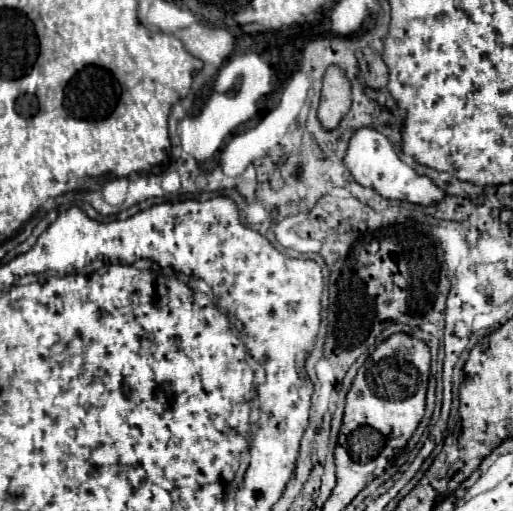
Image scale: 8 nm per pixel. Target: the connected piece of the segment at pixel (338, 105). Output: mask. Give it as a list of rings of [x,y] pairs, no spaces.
[[[334,64],[328,66],[324,74],[322,98],[318,108],[318,118],[322,126],[328,130],[336,128],[338,122],[344,118],[344,114],[350,110],[350,102],[352,102],[352,86],[344,70]]]

